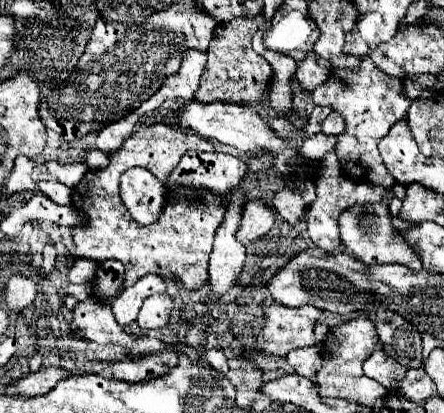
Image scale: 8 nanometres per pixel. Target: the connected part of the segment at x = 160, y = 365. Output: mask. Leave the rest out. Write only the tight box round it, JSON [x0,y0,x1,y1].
[111,351,177,383]

